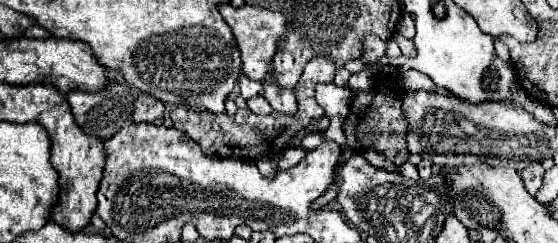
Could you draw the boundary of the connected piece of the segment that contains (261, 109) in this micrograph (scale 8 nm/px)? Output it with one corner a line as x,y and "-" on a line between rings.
258,97
258,99
252,99
252,101
246,101
248,103
248,109
256,115
268,115
272,113
274,109
270,107
270,103
264,99
264,97

